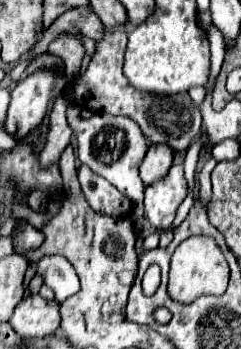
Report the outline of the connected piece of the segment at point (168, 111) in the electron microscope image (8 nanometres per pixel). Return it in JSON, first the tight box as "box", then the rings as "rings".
{"box":[39,25,201,167],"rings":[[[125,25],[115,27],[115,31],[103,33],[101,41],[95,41],[95,53],[91,57],[91,63],[87,65],[87,71],[81,73],[73,83],[67,85],[65,93],[59,95],[53,103],[53,111],[49,115],[49,133],[47,143],[39,155],[41,167],[51,167],[59,161],[63,149],[71,141],[71,127],[67,125],[67,107],[73,103],[81,109],[91,109],[95,113],[109,113],[109,115],[123,115],[133,119],[143,135],[151,143],[163,143],[169,145],[173,151],[187,151],[187,147],[193,143],[201,129],[201,111],[191,101],[189,93],[179,95],[151,95],[145,91],[139,91],[131,87],[127,77],[123,75],[123,53],[127,47],[127,29]]]}

